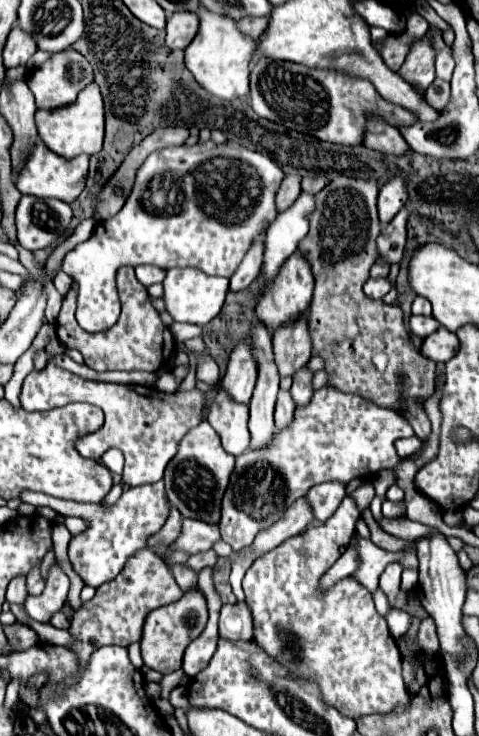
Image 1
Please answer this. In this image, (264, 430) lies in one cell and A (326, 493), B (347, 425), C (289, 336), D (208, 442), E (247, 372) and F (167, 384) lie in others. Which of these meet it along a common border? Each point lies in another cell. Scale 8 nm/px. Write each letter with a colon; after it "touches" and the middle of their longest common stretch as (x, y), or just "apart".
A: apart
B: touches (264, 448)
C: touches (273, 355)
D: apart
E: touches (257, 366)
F: apart

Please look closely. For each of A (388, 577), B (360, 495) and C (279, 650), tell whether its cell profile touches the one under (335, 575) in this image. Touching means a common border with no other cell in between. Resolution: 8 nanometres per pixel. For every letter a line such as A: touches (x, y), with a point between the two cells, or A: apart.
A: apart
B: apart
C: touches (329, 568)

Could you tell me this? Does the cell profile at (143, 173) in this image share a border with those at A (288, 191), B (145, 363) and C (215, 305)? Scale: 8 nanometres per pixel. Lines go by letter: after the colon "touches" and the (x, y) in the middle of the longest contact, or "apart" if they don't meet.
A: touches (276, 194)
B: touches (118, 299)
C: touches (200, 269)

